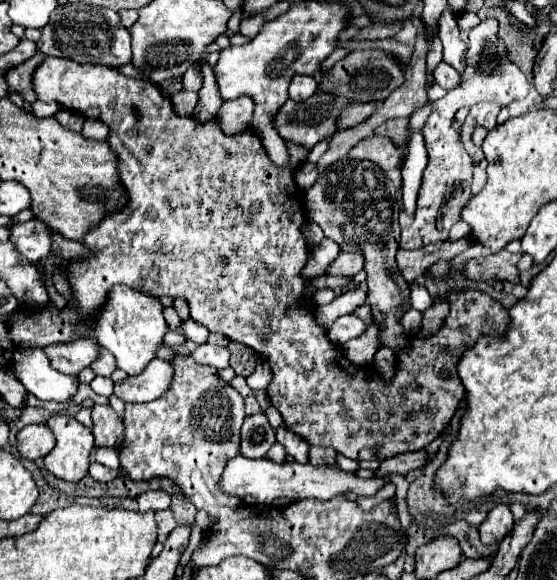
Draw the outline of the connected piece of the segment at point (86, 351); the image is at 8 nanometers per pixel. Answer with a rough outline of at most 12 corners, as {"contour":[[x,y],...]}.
{"contour":[[92,339],[42,347],[50,365],[78,375],[98,355]]}

